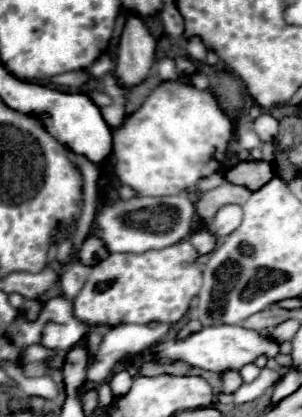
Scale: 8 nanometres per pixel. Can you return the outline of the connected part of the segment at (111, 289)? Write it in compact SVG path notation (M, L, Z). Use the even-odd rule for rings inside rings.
M188 240L176 242L162 250L148 250L142 254L131 254L131 252L110 254L108 258L100 260L90 268L84 288L72 300L74 318L88 326L100 326L100 324L120 326L120 324L150 324L150 322L176 324L190 310L190 302L194 296L198 296L200 286L202 286L202 268L198 264L198 252Z

